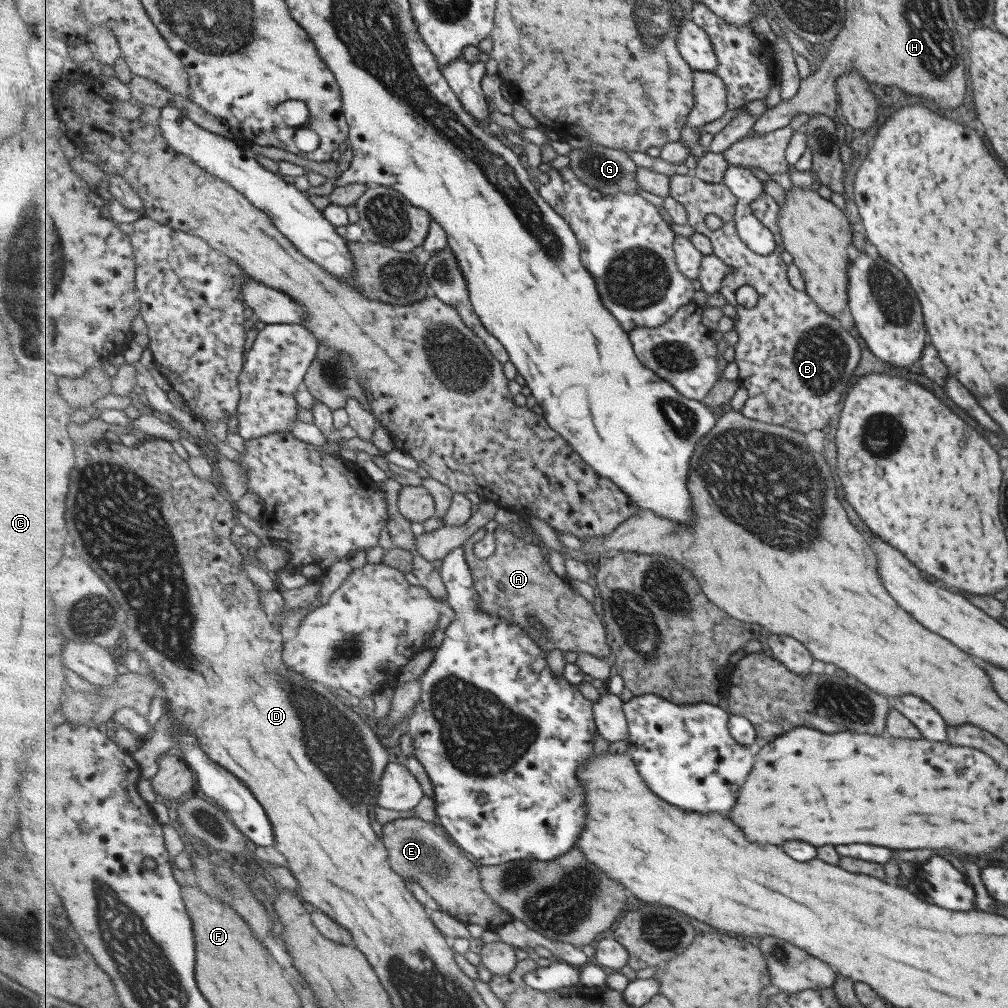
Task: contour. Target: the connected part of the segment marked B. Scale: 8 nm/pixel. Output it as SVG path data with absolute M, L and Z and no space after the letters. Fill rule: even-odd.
M678 175L670 178L671 196L684 206L689 213L688 224L697 233L707 236L713 244L714 254L727 265L734 269L733 273L727 273L723 278L721 294L727 299L737 312L737 320L734 322L734 330L739 335L739 341L735 344L735 361L739 364L741 386L747 390L747 399L741 407L741 414L749 419L760 420L766 423L786 426L803 432L809 436L809 430L817 430L818 435L823 431L823 426L827 424L827 408L835 406L839 402L839 396L848 390L853 368L859 362L859 346L857 342L849 336L849 331L843 330L839 326L839 320L833 316L827 316L810 296L804 291L796 289L790 283L788 276L788 264L781 258L785 252L782 228L780 227L781 207L773 200L769 194L759 196L757 200L750 203L757 218L773 231L776 237L777 246L773 253L763 256L751 250L747 244L739 237L735 214L737 214L738 196L723 182L721 184L711 184L695 176ZM709 214L715 214L721 218L723 226L717 230L709 230L705 224L705 218ZM745 284L753 287L757 294L757 304L751 308L745 308L737 302L737 290Z

